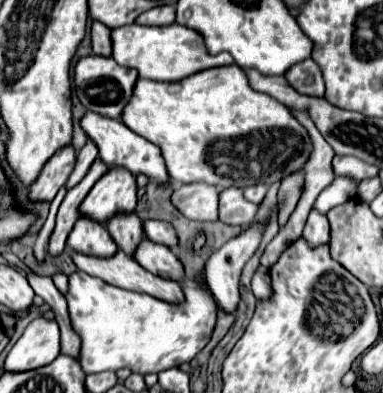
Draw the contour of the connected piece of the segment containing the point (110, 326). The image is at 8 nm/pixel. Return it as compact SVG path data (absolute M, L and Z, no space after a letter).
M82 271L72 273L68 279L70 279L70 289L66 293L68 313L72 315L72 329L82 339L78 359L84 373L102 373L102 371L118 371L118 369L130 369L132 373L140 373L140 375L160 373L172 367L180 367L182 363L190 363L204 349L206 341L212 335L216 323L216 303L212 295L202 287L192 291L188 285L182 283L186 301L180 305L170 305L166 301L158 301L144 293L134 293L108 285L98 277L92 277Z

